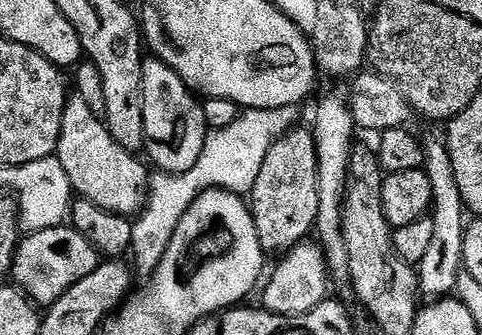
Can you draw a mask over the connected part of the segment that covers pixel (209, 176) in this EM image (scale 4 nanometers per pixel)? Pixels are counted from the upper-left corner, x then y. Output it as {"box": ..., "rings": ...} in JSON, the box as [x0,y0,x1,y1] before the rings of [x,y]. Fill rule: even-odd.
{"box":[130,108,298,280],"rings":[[[271,108],[269,110],[242,110],[227,129],[209,131],[203,152],[191,169],[183,174],[170,175],[157,171],[150,176],[146,206],[132,222],[132,245],[130,247],[133,269],[138,280],[152,280],[159,261],[175,233],[175,225],[205,191],[227,190],[233,194],[247,195],[252,192],[259,169],[262,168],[267,150],[275,141],[298,126],[298,108]]]}

